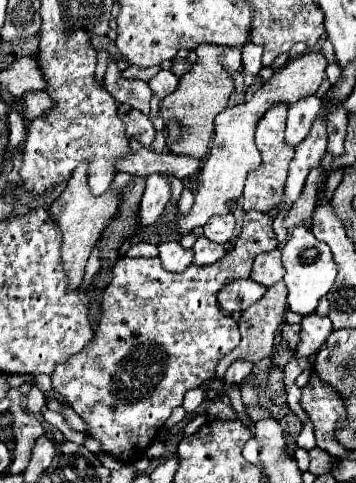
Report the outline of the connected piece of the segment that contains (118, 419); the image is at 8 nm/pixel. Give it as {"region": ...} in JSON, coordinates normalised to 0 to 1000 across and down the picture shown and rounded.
{"region":[[[899,230],[888,255],[876,259],[865,284],[843,304],[831,304],[831,321],[815,337],[815,358],[798,391],[798,408],[775,437],[691,437],[685,466],[663,507],[607,545],[584,553],[534,549],[511,565],[483,565],[455,557],[444,532],[337,532],[315,553],[315,582],[287,602],[287,627],[275,648],[275,673],[264,673],[264,702],[253,702],[236,727],[202,735],[185,752],[157,756],[146,768],[146,805],[169,814],[197,843],[236,867],[253,884],[247,905],[270,909],[287,921],[287,934],[331,950],[337,959],[382,959],[410,946],[410,930],[438,909],[483,847],[511,839],[517,814],[528,805],[562,801],[573,789],[601,785],[612,747],[640,735],[674,710],[669,669],[618,640],[607,623],[607,607],[652,578],[697,578],[708,561],[713,532],[781,511],[764,462],[803,433],[826,424],[826,416],[848,404],[848,387],[871,350],[899,342],[904,321],[916,317],[921,275],[910,259],[910,230]]]}

